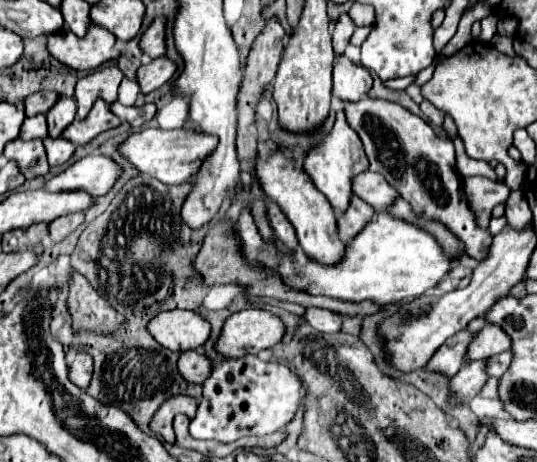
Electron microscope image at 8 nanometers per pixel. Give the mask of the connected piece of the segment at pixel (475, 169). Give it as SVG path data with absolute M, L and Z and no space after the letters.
M458 134L452 136L450 140L452 140L454 146L456 146L456 170L458 170L464 178L468 178L468 176L486 176L486 178L490 178L490 180L496 180L496 174L494 174L494 170L490 168L488 162L474 160L474 158L470 158L470 156L464 152L464 144L462 144L462 140L460 140Z

